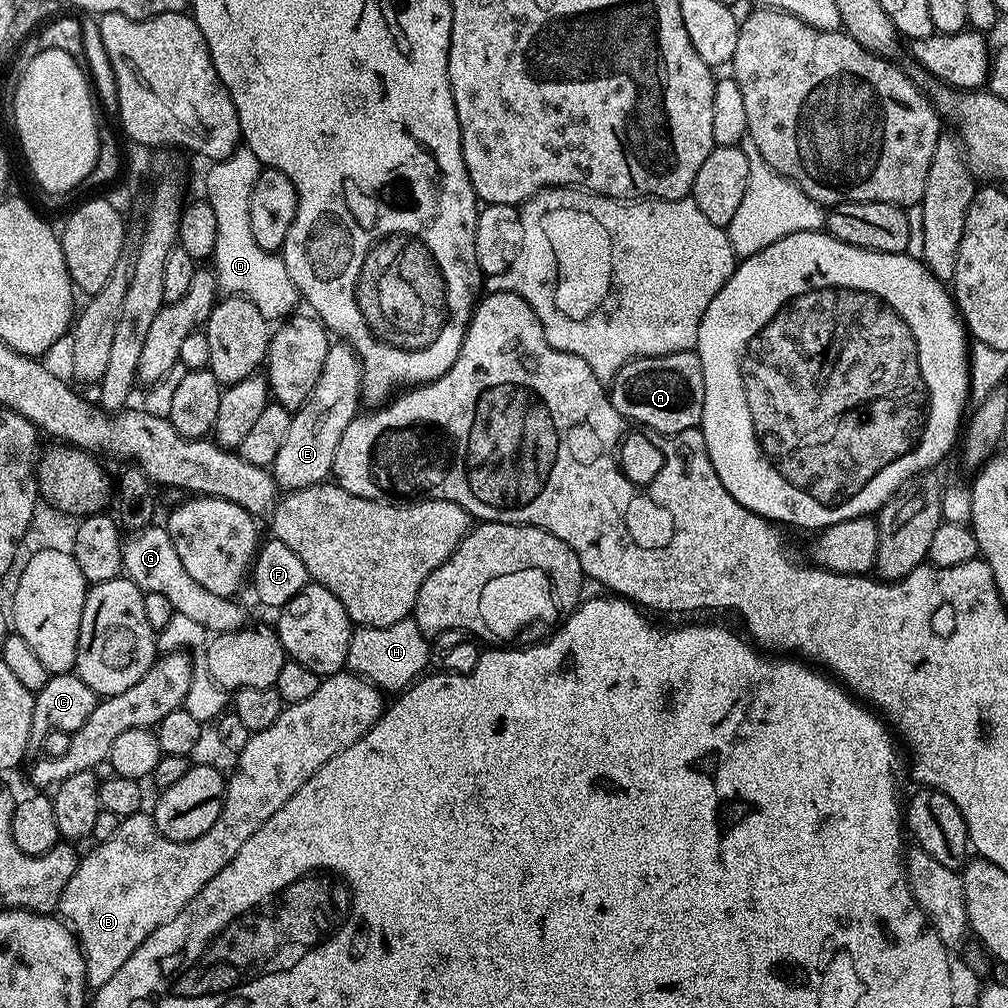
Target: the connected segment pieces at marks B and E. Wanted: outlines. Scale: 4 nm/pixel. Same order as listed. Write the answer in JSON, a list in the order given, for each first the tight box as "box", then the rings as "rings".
[{"box":[58,670,386,990],"rings":[[[347,670],[336,672],[333,676],[323,677],[318,690],[314,690],[314,694],[310,694],[310,698],[305,698],[303,702],[294,702],[287,705],[278,714],[278,718],[274,718],[274,723],[271,726],[266,726],[266,730],[258,730],[249,735],[246,746],[242,746],[242,750],[237,755],[236,768],[227,777],[222,814],[218,814],[218,822],[214,822],[214,826],[210,826],[210,830],[206,830],[206,834],[202,834],[190,842],[174,842],[157,830],[155,822],[152,821],[152,817],[147,811],[141,810],[132,816],[123,817],[118,830],[114,830],[114,834],[110,834],[110,838],[99,841],[95,846],[92,846],[96,848],[90,849],[86,854],[83,853],[80,856],[80,865],[74,870],[74,878],[70,878],[70,882],[66,882],[66,890],[62,890],[58,912],[64,923],[72,929],[76,941],[80,944],[80,949],[84,955],[84,978],[87,987],[95,990],[106,986],[106,982],[110,982],[110,978],[114,978],[114,974],[118,974],[118,970],[126,963],[126,958],[130,958],[130,954],[134,954],[134,950],[138,950],[138,946],[142,946],[142,942],[146,942],[146,938],[150,938],[150,934],[154,934],[154,930],[158,930],[158,926],[166,926],[166,922],[173,920],[200,893],[202,886],[206,886],[206,882],[210,882],[210,878],[214,878],[214,874],[218,874],[218,870],[222,870],[226,866],[226,862],[230,862],[230,858],[234,858],[234,854],[238,854],[238,850],[242,850],[242,845],[250,839],[250,834],[254,834],[254,830],[258,830],[258,826],[262,826],[262,822],[266,822],[266,818],[274,818],[274,814],[278,814],[278,810],[282,810],[282,806],[286,806],[286,802],[290,802],[293,794],[325,762],[334,758],[334,754],[346,750],[346,746],[358,742],[358,738],[362,738],[362,734],[369,732],[380,721],[380,716],[385,710],[386,700],[383,700],[383,698],[385,699],[381,689],[377,688],[375,684],[365,680],[363,676],[357,676]]]},{"box":[270,342,364,492],"rings":[[[343,342],[329,343],[318,382],[314,382],[310,394],[297,407],[301,408],[292,412],[290,431],[278,449],[278,458],[274,458],[270,465],[277,489],[293,492],[323,484],[332,476],[334,454],[342,442],[342,434],[346,434],[346,426],[350,426],[352,419],[361,411],[363,382],[364,367],[355,350]]]}]

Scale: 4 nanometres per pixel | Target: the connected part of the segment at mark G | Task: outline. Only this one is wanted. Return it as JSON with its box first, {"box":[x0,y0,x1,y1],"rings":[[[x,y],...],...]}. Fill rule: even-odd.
{"box":[120,522,245,633],"rings":[[[153,522],[146,528],[135,529],[129,535],[132,537],[123,541],[120,549],[123,575],[133,580],[143,593],[163,594],[170,601],[173,612],[186,614],[193,622],[198,622],[205,633],[233,632],[245,627],[244,608],[239,599],[210,594],[206,586],[198,586],[198,582],[190,578],[186,566],[182,566],[182,558],[178,558],[178,550],[174,550],[167,527],[160,525],[159,528],[158,524]]]}

